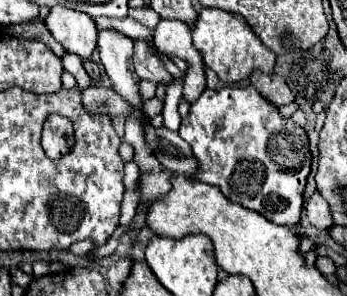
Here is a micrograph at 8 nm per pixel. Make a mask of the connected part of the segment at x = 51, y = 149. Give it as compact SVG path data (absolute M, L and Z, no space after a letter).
M49 116L42 129L41 145L49 158L65 156L73 150L75 136L73 136L73 124L69 118L63 116Z

